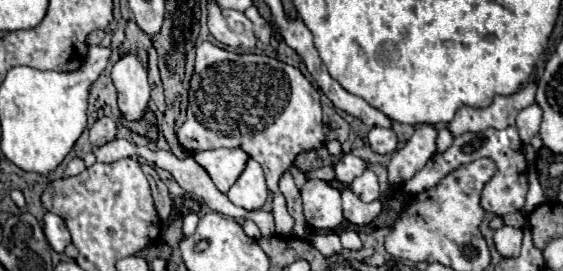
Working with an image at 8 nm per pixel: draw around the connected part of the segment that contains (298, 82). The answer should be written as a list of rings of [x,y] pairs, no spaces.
[[[202,42],[196,48],[196,68],[190,80],[188,120],[178,128],[178,140],[188,152],[242,148],[250,158],[260,162],[268,190],[274,194],[272,216],[276,234],[290,236],[294,218],[286,210],[278,182],[300,152],[316,150],[326,140],[320,94],[298,68],[276,58],[236,54],[212,42]]]

